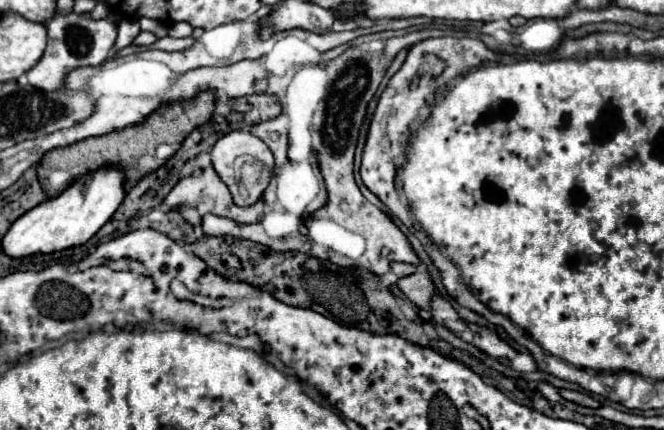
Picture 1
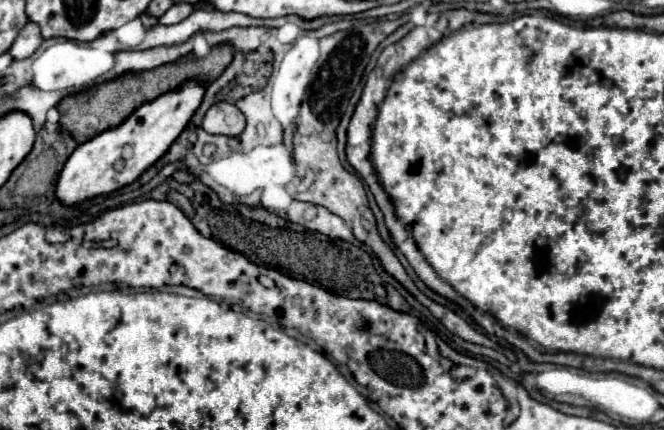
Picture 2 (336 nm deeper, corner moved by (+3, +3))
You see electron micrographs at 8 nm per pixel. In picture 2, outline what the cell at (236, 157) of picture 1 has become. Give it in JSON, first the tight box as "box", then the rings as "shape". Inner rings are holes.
{"box":[202,102,246,136],"shape":[[[228,102],[214,104],[202,122],[202,128],[208,134],[220,134],[220,136],[240,136],[242,130],[246,128],[244,114]]]}

